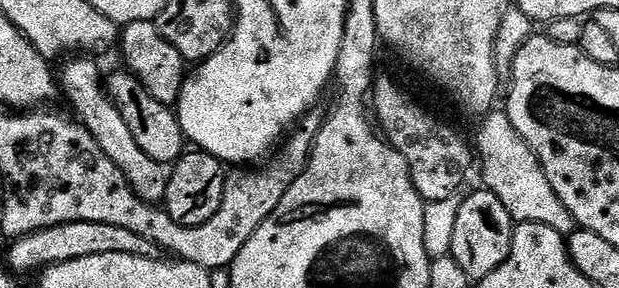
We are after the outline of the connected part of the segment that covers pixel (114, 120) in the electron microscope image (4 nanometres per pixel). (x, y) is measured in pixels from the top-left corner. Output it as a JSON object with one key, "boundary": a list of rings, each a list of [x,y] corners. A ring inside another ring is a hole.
{"boundary":[[[80,55],[63,62],[64,70],[59,70],[58,73],[62,97],[72,104],[71,112],[75,120],[84,125],[86,131],[90,131],[90,135],[94,135],[94,143],[98,143],[98,147],[102,147],[102,151],[110,155],[114,167],[118,167],[118,171],[126,175],[126,183],[130,183],[134,195],[151,205],[160,205],[168,190],[169,170],[162,163],[150,159],[150,155],[146,155],[146,151],[138,147],[134,135],[130,135],[130,127],[126,127],[126,119],[122,119],[122,111],[118,111],[111,95],[108,94],[105,74],[100,74],[99,67],[92,61],[95,60]]]}

